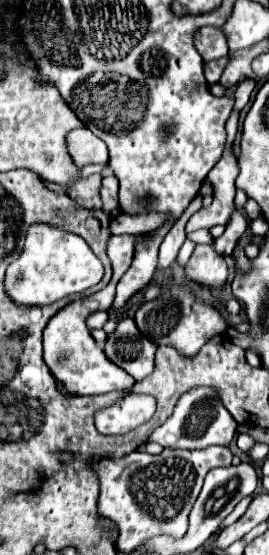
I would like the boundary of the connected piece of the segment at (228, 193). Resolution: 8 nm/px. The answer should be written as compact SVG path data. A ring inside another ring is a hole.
M226 149L220 157L220 161L212 167L208 173L208 179L214 185L214 201L210 207L202 207L198 213L194 213L188 219L186 233L202 229L202 227L214 227L214 225L226 225L230 219L230 213L234 209L234 179L238 177L238 161L236 155L230 149Z

